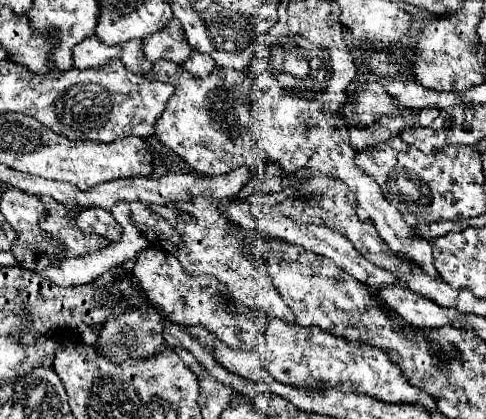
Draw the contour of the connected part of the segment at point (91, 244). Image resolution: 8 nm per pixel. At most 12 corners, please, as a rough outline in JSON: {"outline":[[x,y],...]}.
{"outline":[[41,202],[41,230],[59,240],[67,256],[87,256],[109,246],[83,234],[63,204]]}

